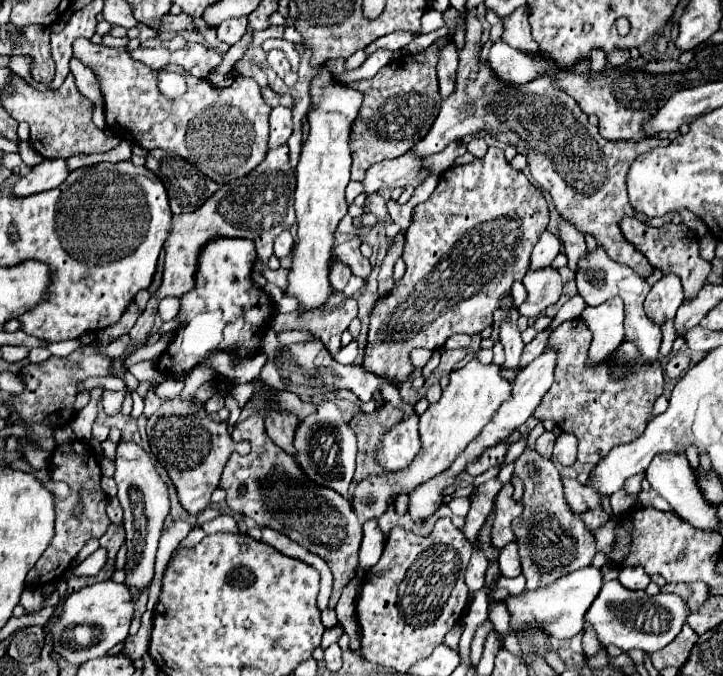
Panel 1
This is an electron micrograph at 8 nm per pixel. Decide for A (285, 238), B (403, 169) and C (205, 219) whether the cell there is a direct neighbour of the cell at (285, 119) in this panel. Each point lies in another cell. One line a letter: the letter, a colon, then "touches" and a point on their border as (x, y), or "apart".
A: apart
B: apart
C: touches (277, 147)

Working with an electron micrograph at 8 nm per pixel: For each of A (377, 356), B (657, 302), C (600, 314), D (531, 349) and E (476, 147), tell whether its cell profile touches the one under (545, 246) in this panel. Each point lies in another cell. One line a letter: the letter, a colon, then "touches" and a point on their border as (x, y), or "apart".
A: touches (532, 249)
B: apart
C: apart
D: apart
E: apart

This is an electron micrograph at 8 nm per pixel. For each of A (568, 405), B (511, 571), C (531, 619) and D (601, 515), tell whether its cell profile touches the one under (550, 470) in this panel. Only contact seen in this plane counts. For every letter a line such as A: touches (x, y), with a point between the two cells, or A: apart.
A: apart
B: touches (519, 556)
C: touches (559, 578)
D: touches (584, 523)

